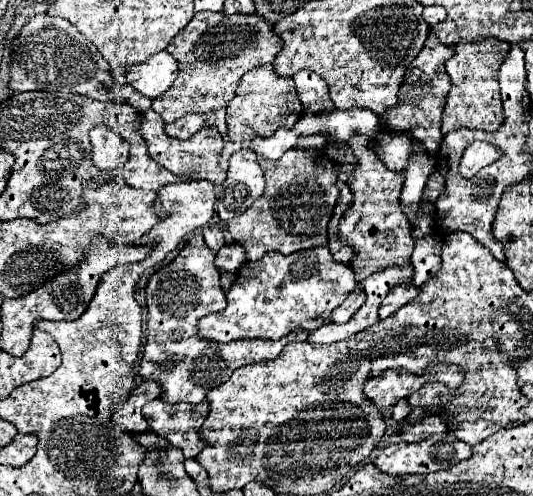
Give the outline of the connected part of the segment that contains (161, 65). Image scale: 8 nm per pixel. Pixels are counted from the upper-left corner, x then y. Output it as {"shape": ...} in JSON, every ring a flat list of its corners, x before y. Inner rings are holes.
{"shape":[[167,51,155,53,145,63,127,67,129,85,133,85,135,91,149,99,157,99,163,91,167,91,177,79,177,75,177,61]]}

